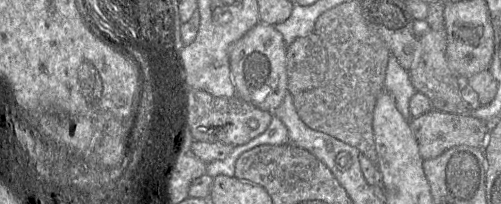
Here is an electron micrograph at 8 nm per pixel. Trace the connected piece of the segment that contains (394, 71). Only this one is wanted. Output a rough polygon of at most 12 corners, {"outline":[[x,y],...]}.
{"outline":[[392,54],[388,59],[384,90],[392,95],[406,120],[417,91],[409,72]]}

